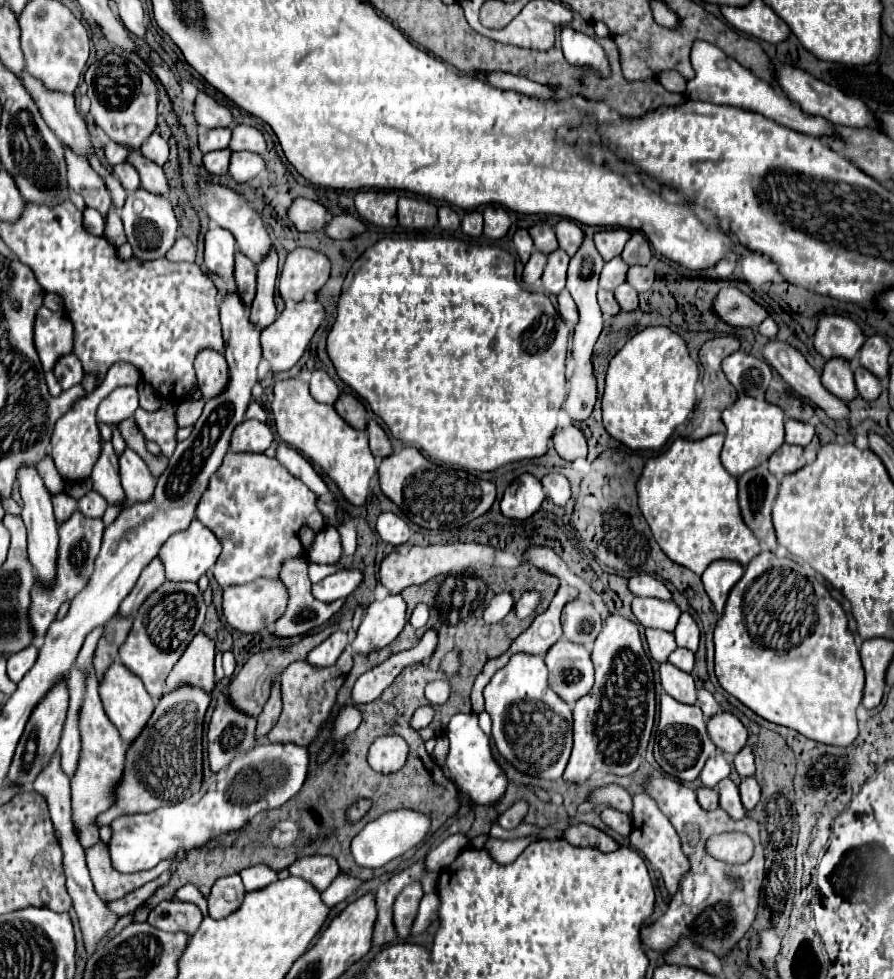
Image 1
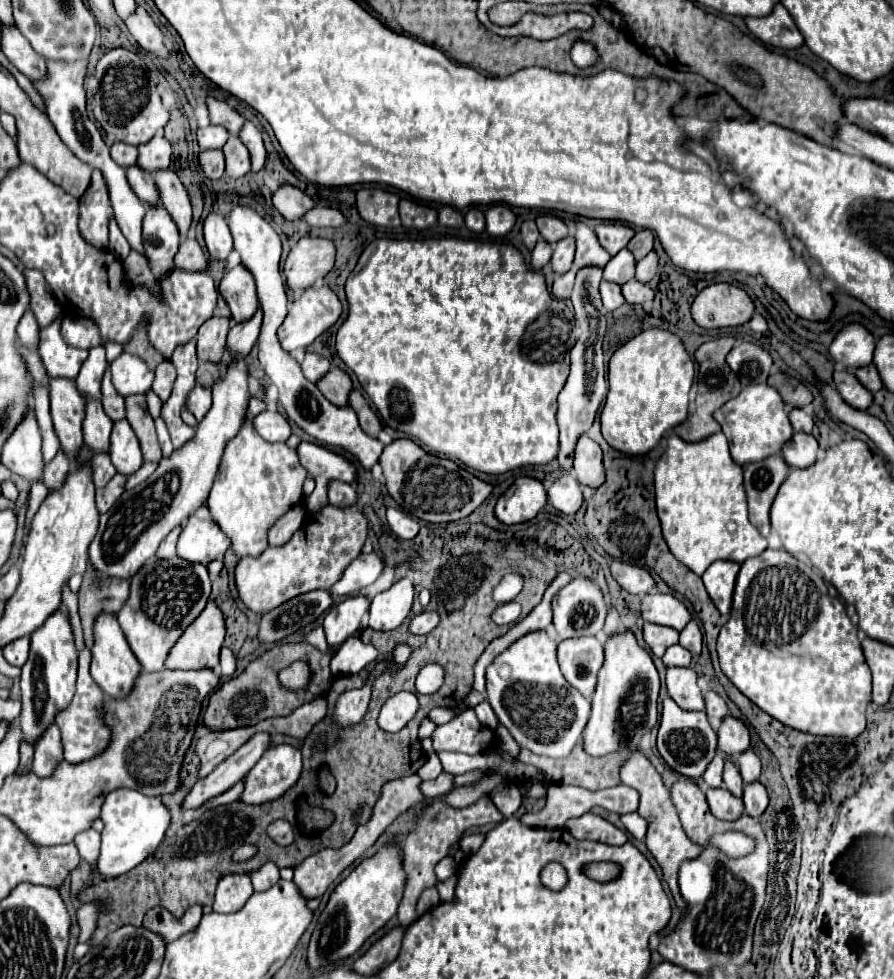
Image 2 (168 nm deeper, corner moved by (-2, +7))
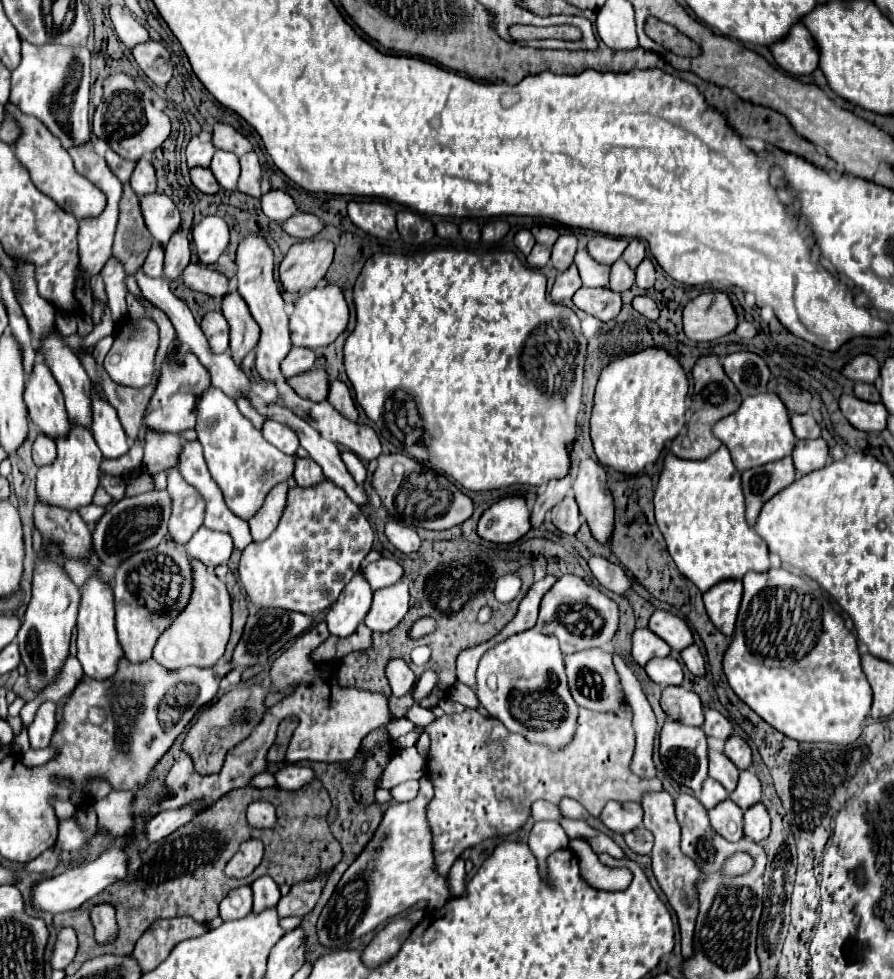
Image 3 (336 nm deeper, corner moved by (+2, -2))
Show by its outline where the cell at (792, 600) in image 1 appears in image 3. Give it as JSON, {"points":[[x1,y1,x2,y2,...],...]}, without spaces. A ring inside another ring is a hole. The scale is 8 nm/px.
{"points":[[785,569,765,573,749,571,743,577,743,599,735,635,723,655,723,673,735,695,761,719,795,741,827,741,835,745,855,743,871,709,871,687,861,671,857,639,833,611,819,585]]}

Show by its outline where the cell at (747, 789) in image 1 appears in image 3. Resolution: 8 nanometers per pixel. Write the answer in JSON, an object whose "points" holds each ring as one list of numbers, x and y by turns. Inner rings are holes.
{"points":[[763,803,751,805,751,807,745,811,743,821,745,821,745,835,747,835,749,839,753,839,755,843,763,841,763,839,769,835,769,813,767,813,767,809,763,807]]}

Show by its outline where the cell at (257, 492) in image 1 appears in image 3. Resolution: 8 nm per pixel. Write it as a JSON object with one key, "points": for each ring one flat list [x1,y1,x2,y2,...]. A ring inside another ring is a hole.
{"points":[[215,387,201,395,195,431,203,445,209,473,225,497,225,505,243,521,249,521,263,507,267,493,277,483,287,483,287,479,293,477,295,457,265,443,261,431,239,413,237,403]]}

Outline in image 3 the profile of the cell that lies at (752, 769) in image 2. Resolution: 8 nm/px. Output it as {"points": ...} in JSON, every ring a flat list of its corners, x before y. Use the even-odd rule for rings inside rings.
{"points":[[753,769,741,771,741,775,739,775,739,785,737,785,737,789,735,789,729,797,731,797,743,811,745,811,749,805,761,801,761,783,759,783,759,779,757,779,757,775,755,775]]}

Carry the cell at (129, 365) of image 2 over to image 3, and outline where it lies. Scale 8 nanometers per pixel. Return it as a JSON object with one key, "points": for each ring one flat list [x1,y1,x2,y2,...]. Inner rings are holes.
{"points":[[149,317,141,319,139,323,131,323,129,319,123,319,119,323,119,333,121,335,115,339,111,351,105,357,105,363,103,363,105,371,117,385,123,385,123,387,139,389,139,387,149,385,153,377,153,361,155,361,155,351,159,343,157,325]]}

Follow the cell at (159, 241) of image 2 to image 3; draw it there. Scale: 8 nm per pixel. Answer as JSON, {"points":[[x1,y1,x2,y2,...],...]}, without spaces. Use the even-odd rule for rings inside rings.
{"points":[[153,243,143,267,149,277,163,277,163,259,165,259,165,247,161,243]]}

